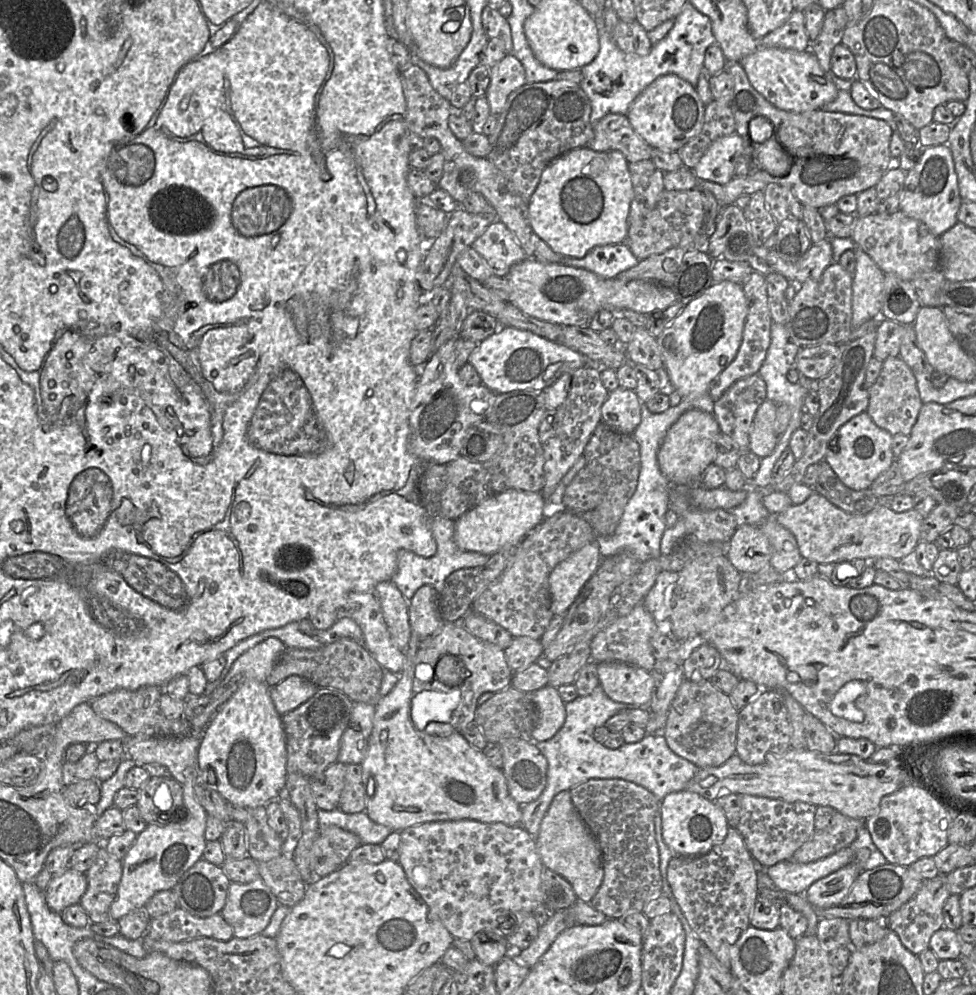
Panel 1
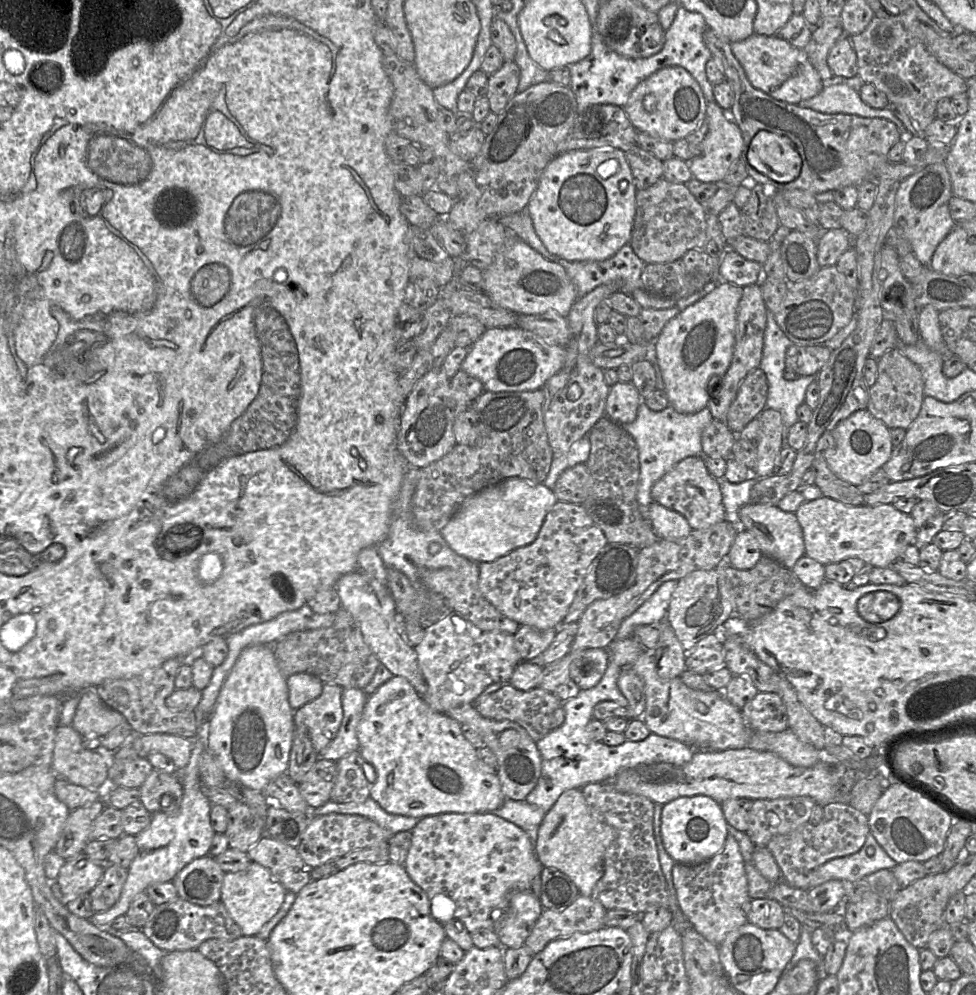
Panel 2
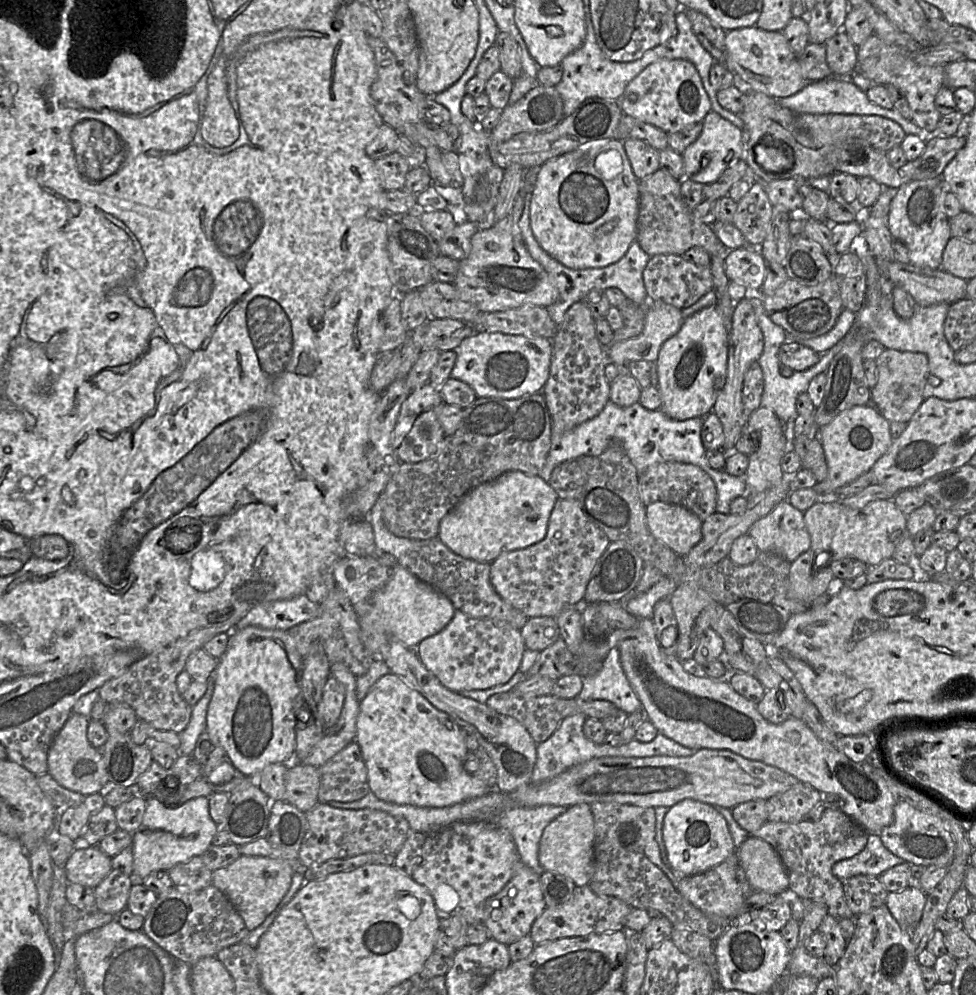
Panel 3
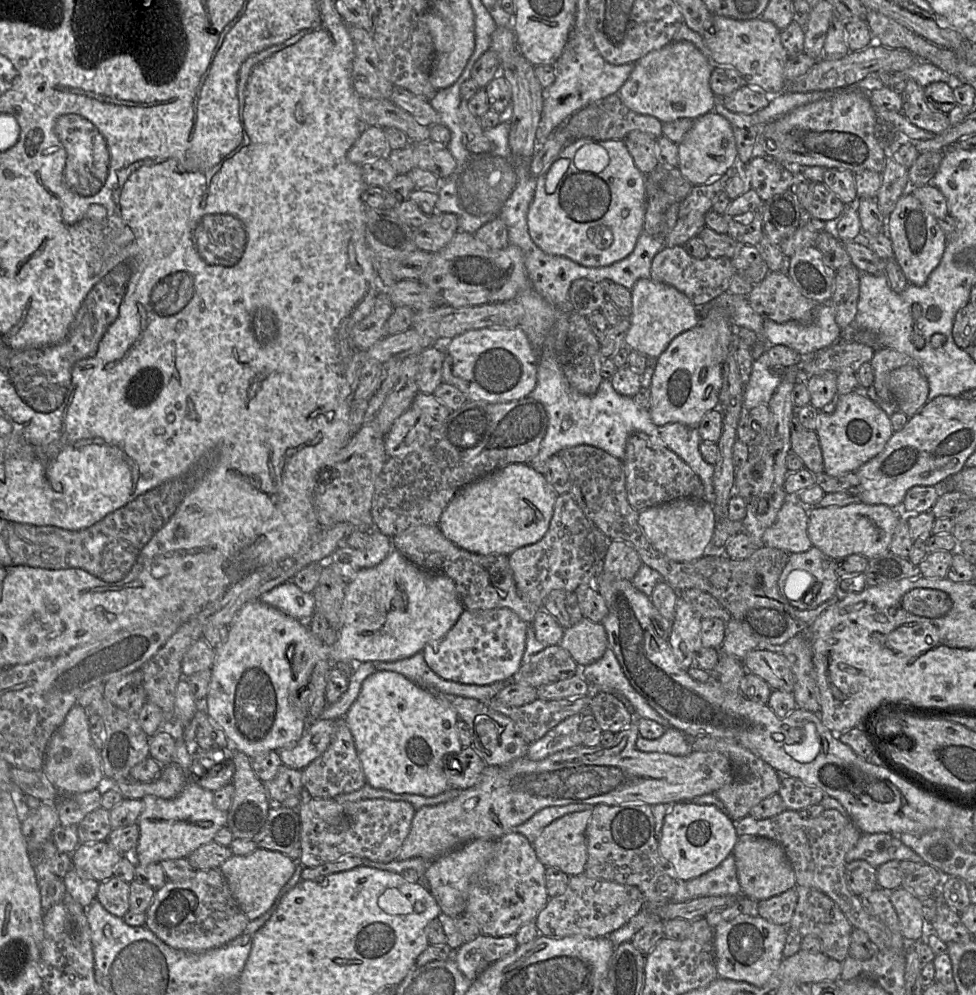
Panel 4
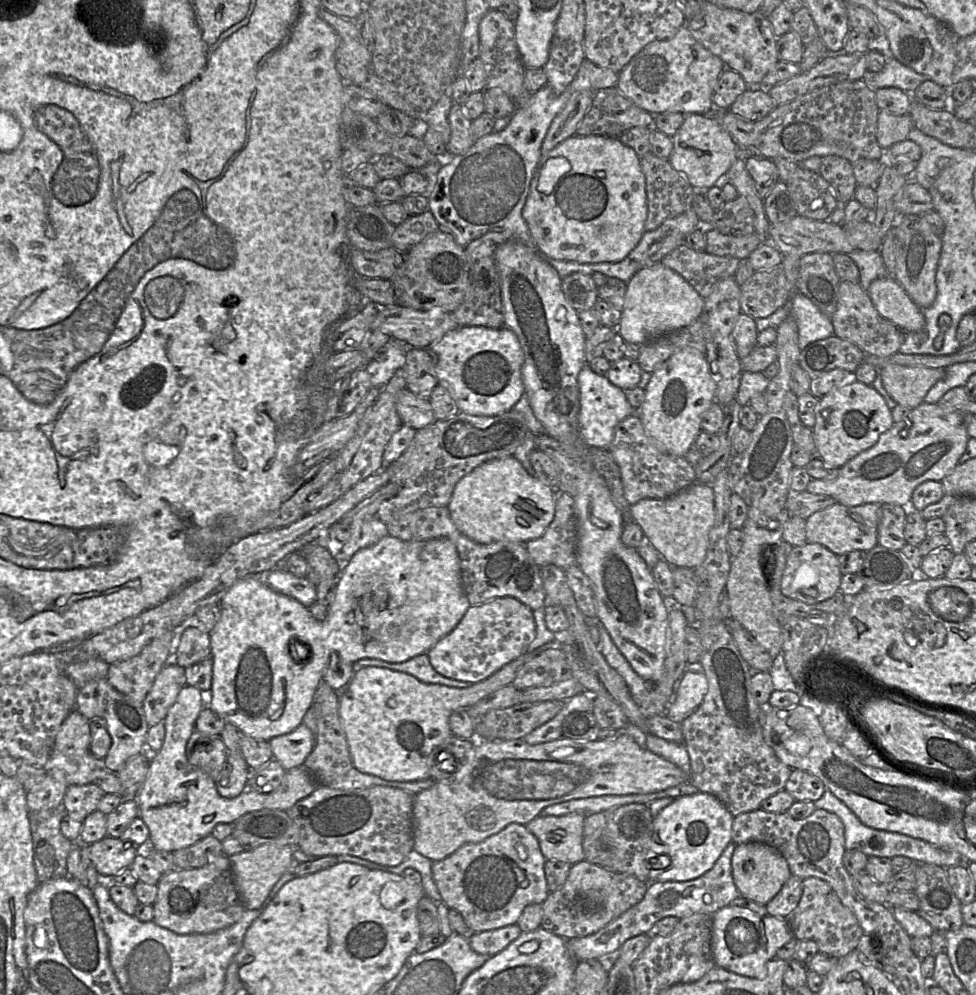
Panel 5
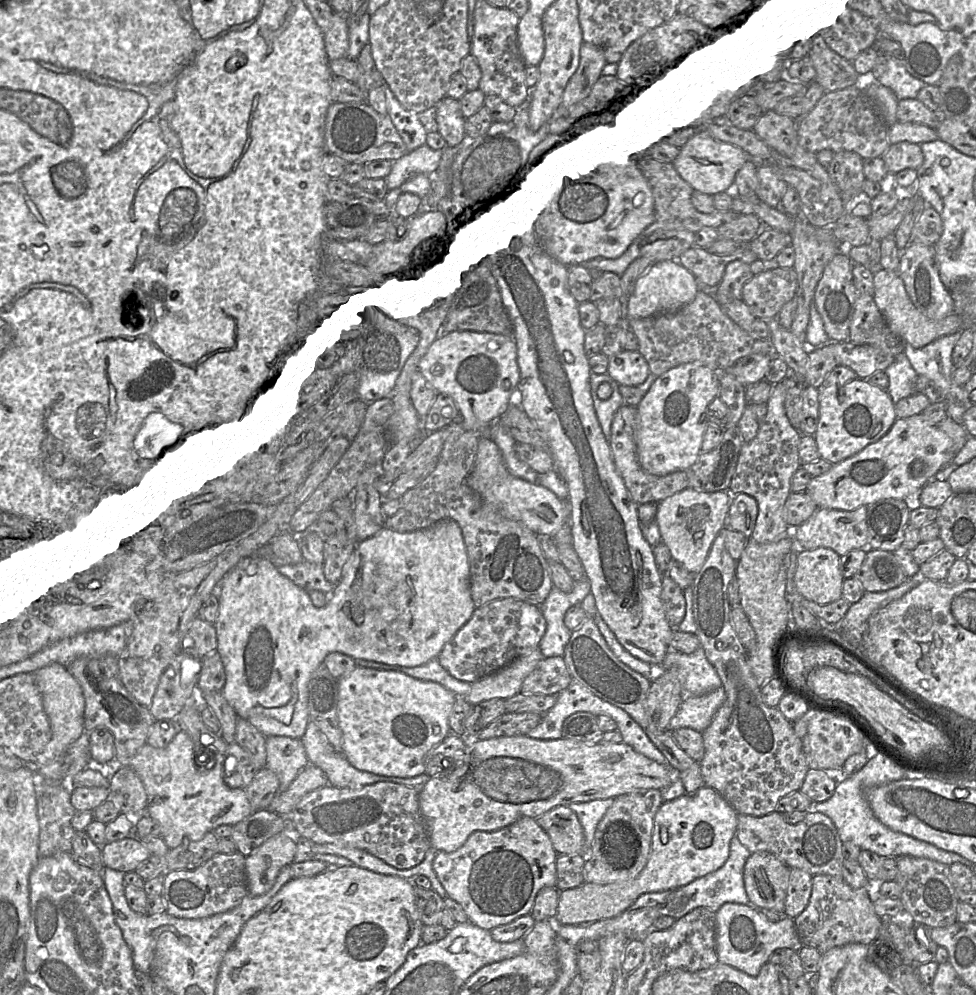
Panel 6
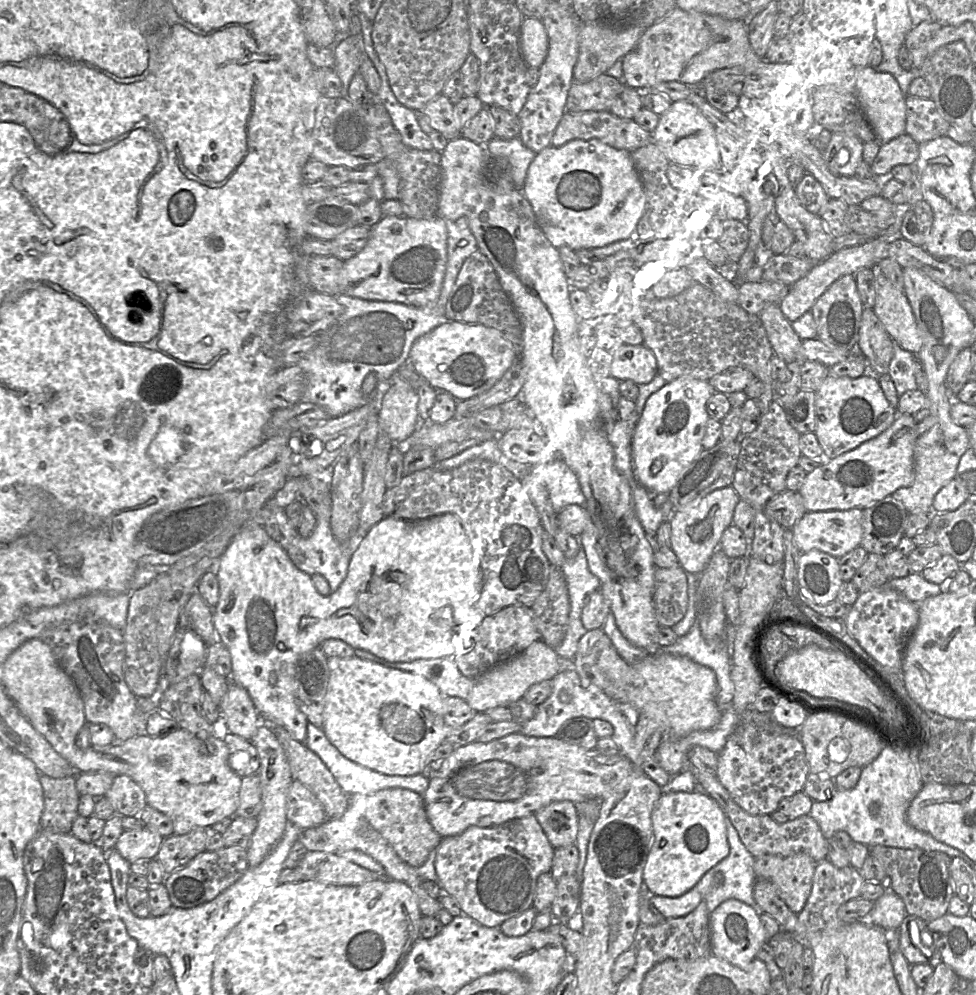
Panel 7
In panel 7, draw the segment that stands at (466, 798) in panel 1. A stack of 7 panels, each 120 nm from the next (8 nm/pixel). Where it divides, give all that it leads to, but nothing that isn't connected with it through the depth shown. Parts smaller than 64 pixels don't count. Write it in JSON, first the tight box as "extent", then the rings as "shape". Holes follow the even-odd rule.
{"extent":[323,657,451,775],"shape":[[[329,657],[330,678],[325,697],[323,730],[347,759],[386,775],[420,774],[429,755],[451,734],[443,720],[444,707],[438,687],[423,676],[360,659]]]}

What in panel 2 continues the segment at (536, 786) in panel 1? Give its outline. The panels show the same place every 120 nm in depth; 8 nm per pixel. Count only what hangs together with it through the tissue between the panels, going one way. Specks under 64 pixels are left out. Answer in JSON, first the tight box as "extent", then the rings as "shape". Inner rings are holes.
{"extent":[446,704,542,800],"shape":[[[463,704],[454,707],[446,714],[461,725],[469,725],[481,736],[486,747],[494,752],[498,761],[497,775],[505,799],[526,800],[538,782],[542,762],[536,742],[533,741],[527,731],[519,724],[509,720],[495,721],[483,717],[477,711],[475,704]]]}

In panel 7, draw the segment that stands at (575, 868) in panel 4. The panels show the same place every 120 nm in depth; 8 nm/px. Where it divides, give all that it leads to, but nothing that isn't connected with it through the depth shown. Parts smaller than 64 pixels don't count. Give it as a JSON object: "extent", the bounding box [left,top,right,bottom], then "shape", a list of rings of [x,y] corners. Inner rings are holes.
{"extent":[534,800,578,849],"shape":[[[569,800],[552,802],[534,815],[554,849],[575,844],[578,834],[575,803]]]}

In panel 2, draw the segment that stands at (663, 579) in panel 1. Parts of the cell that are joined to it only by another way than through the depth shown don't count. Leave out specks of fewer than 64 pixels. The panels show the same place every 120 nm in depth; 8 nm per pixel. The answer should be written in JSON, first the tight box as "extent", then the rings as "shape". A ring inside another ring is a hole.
{"extent":[616,580,676,639],"shape":[[[675,580],[662,583],[647,601],[621,623],[616,639],[633,636],[633,631],[637,626],[662,623],[666,619],[670,599],[676,586]]]}

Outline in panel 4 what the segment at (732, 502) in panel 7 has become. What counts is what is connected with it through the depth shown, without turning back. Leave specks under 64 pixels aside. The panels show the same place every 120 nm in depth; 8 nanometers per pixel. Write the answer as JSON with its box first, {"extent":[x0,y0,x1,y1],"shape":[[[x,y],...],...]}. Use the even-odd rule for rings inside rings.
{"extent":[639,498,716,562],"shape":[[[679,498],[639,512],[639,525],[653,547],[676,562],[691,562],[710,551],[716,524],[713,506],[704,499]]]}

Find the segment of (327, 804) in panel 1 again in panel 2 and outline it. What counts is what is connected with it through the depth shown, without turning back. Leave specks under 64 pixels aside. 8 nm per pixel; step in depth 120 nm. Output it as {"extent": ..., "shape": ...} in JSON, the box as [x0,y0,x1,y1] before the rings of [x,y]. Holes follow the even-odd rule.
{"extent":[298,759,337,808],"shape":[[[318,759],[298,784],[299,791],[310,807],[317,808],[331,801],[337,776],[337,761]]]}

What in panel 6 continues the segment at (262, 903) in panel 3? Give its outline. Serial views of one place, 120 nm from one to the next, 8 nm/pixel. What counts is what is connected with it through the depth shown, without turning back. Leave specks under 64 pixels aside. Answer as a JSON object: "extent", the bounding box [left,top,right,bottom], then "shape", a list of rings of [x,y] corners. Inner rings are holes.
{"extent":[246,820,295,896],"shape":[[[288,820],[288,828],[285,831],[272,836],[246,856],[248,893],[261,896],[268,892],[281,869],[293,863],[295,853],[295,831],[289,826]]]}

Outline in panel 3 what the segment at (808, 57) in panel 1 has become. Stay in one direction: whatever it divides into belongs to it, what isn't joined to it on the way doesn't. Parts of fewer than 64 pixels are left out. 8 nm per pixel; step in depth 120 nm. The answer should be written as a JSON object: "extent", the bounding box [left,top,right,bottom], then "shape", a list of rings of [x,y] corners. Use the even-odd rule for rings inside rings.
{"extent":[725,26,808,99],"shape":[[[757,26],[726,31],[725,66],[748,89],[764,93],[776,99],[791,96],[800,91],[808,81],[804,78],[796,55],[782,31],[767,31]]]}

